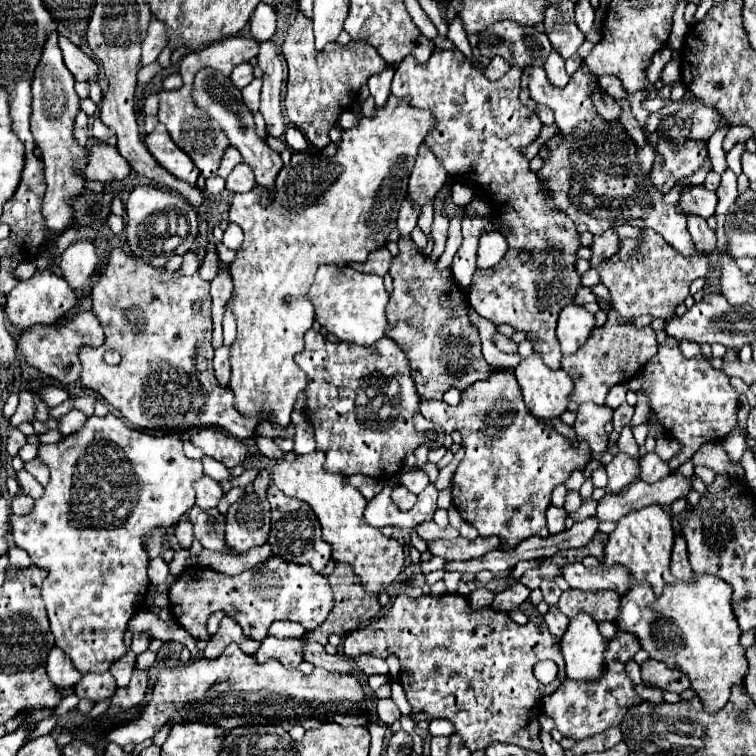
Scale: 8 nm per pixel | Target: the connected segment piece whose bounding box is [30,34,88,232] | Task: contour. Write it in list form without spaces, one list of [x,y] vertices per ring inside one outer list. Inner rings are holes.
[[[52,34],[44,46],[40,64],[36,68],[36,78],[32,82],[32,134],[42,150],[42,160],[44,160],[44,172],[46,172],[46,198],[44,198],[44,208],[42,214],[46,218],[48,228],[58,228],[60,232],[72,222],[72,208],[68,206],[68,200],[74,198],[76,194],[82,192],[84,188],[84,168],[88,164],[88,150],[80,146],[72,134],[74,122],[68,122],[72,116],[80,112],[80,98],[74,90],[74,76],[58,74],[58,68],[52,68],[54,60],[62,60],[56,34]]]

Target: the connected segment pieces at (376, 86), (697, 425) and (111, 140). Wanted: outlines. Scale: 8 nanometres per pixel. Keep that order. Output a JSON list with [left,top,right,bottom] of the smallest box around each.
[[368,66,394,106],[627,338,738,472],[92,120,116,144]]

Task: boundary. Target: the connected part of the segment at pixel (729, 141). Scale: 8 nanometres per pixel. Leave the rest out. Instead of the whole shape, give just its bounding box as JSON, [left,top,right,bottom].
[724,126,752,152]

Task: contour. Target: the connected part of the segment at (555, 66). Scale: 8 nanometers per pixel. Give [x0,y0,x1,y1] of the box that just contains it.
[544,50,570,88]

